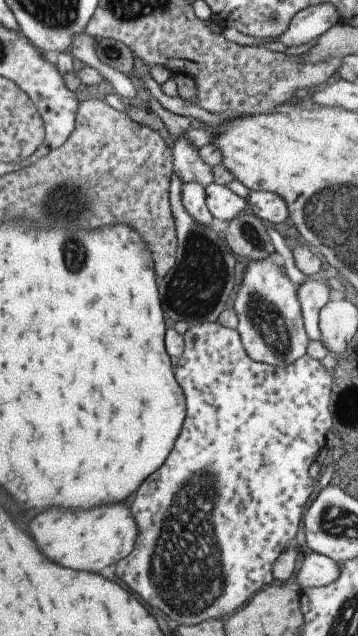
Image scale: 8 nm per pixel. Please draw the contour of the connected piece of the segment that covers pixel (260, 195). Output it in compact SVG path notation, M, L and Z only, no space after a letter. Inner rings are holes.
M250 191L247 198L250 212L257 218L267 220L271 224L284 223L288 219L288 211L285 202L275 194L266 191Z

